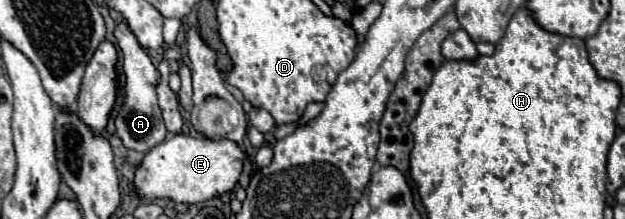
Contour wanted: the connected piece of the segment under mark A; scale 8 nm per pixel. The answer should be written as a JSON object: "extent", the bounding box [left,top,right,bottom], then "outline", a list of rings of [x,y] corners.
{"extent":[115,24,167,154],"outline":[[[125,24],[117,26],[115,36],[119,40],[117,46],[123,52],[123,72],[125,72],[125,104],[123,104],[123,108],[121,108],[121,112],[119,112],[117,120],[115,120],[117,134],[119,134],[121,142],[123,142],[123,146],[145,154],[147,150],[161,144],[167,138],[167,128],[163,124],[161,110],[157,106],[157,94],[155,94],[157,68],[153,66],[151,58],[139,46],[137,38],[133,36],[133,32]]]}

